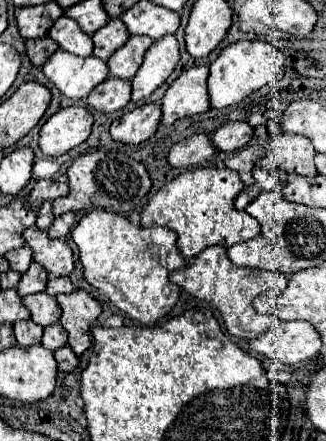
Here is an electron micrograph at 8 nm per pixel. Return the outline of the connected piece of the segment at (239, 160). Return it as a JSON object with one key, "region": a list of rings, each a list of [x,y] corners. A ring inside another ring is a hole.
{"region":[[[246,147],[246,149],[240,149],[238,153],[230,155],[230,157],[224,161],[224,165],[226,165],[228,169],[234,169],[234,171],[238,171],[238,175],[240,175],[240,179],[242,179],[242,183],[244,183],[246,187],[250,187],[250,185],[252,185],[254,153],[250,151],[250,147]]]}

